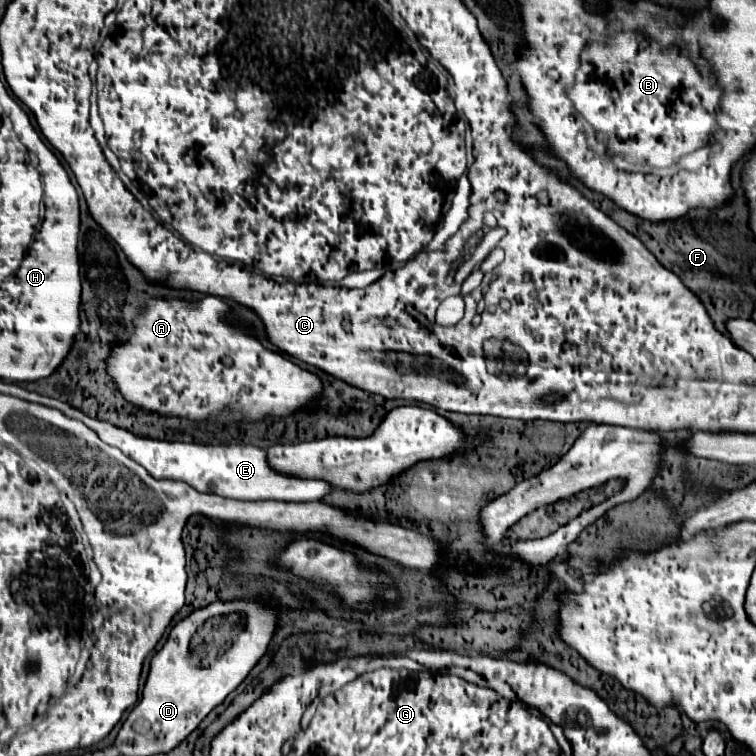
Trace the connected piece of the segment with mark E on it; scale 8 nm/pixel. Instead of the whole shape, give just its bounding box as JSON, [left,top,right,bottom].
[5,385,333,501]

